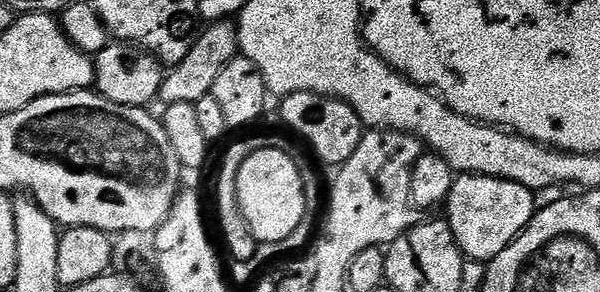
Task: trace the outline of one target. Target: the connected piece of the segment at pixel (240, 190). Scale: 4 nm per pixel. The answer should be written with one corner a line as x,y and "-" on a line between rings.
265,148
253,152
237,172
237,200
241,212
256,242
280,242
304,225
307,214
307,190
303,187
303,174
292,155
285,150

